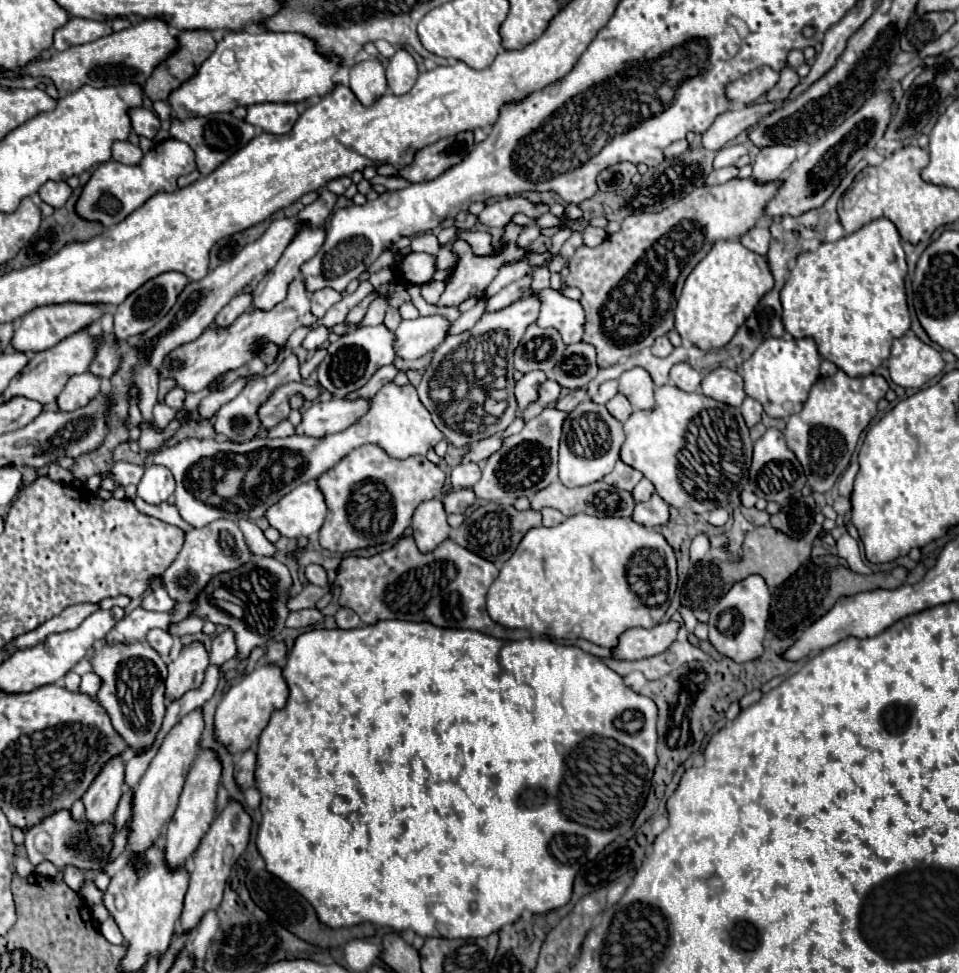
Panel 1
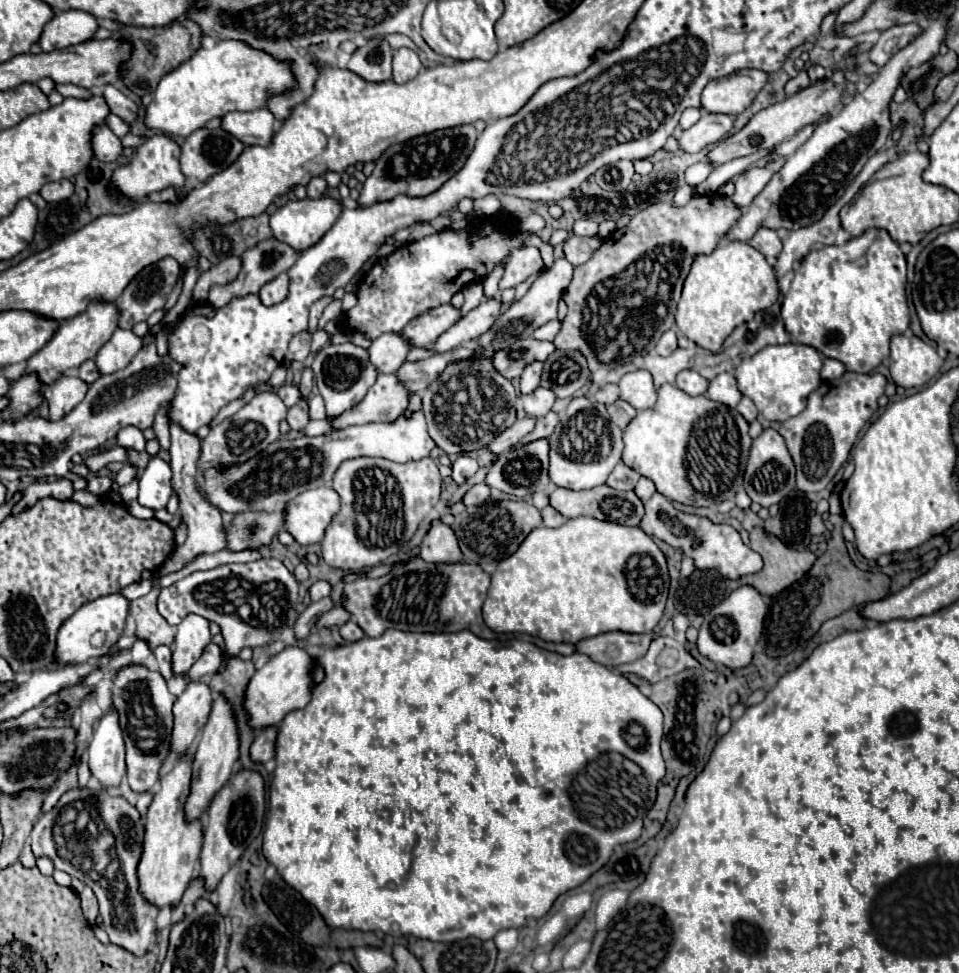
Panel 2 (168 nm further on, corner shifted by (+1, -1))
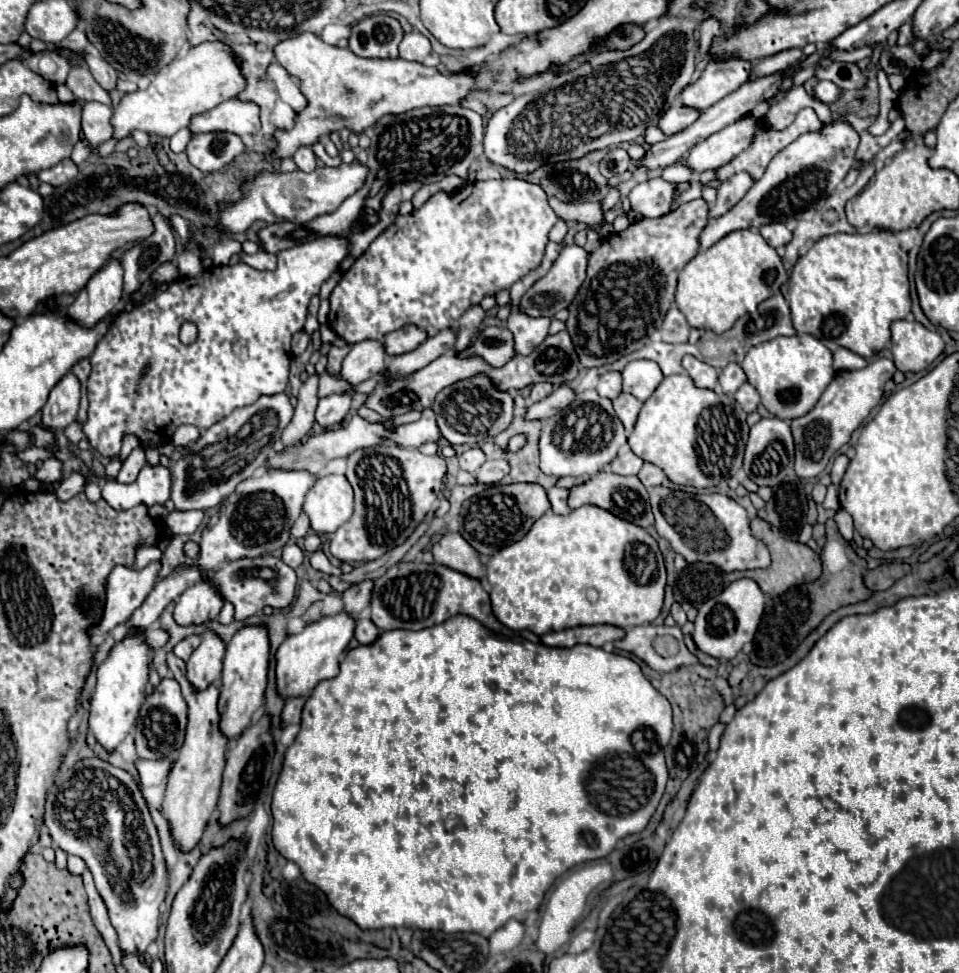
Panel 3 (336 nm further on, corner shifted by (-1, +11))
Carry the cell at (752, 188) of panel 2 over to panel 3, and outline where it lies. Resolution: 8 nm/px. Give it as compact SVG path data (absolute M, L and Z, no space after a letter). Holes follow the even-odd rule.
M739 172L735 176L731 176L729 180L721 182L717 186L717 200L711 204L711 210L709 210L709 220L719 218L727 210L731 210L745 196L745 192L751 188L751 184L753 184L751 176L743 174L743 172Z

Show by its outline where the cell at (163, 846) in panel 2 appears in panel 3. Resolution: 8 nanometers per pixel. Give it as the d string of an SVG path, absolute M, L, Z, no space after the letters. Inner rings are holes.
M169 652L167 664L169 664L169 670L173 672L173 678L181 684L183 696L189 706L189 722L187 722L185 744L179 750L179 756L169 774L169 784L167 784L161 814L165 816L169 830L171 830L173 838L177 840L179 848L187 852L199 842L203 828L211 820L213 808L217 806L229 738L219 728L219 720L221 720L219 710L217 710L217 702L219 702L219 694L221 694L219 686L211 684L211 686L207 686L207 690L195 690L191 686L191 682L187 682L185 662L181 658L177 658L173 652Z

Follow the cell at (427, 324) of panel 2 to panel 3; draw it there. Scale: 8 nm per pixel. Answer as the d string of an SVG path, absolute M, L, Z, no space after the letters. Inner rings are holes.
M405 326L397 332L391 332L383 338L383 348L389 356L399 356L415 350L421 342L427 340L427 334L415 326Z

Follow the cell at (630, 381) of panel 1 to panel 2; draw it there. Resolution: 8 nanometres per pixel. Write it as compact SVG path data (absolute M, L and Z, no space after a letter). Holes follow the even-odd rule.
M635 370L621 378L619 382L621 398L629 402L635 410L647 410L655 406L655 386L647 370Z

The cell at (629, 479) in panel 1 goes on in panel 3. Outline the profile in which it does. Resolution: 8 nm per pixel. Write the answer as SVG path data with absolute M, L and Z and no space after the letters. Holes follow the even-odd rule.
M629 448L621 450L619 456L609 464L609 470L615 474L637 474L643 466L643 460L639 456L635 456Z

